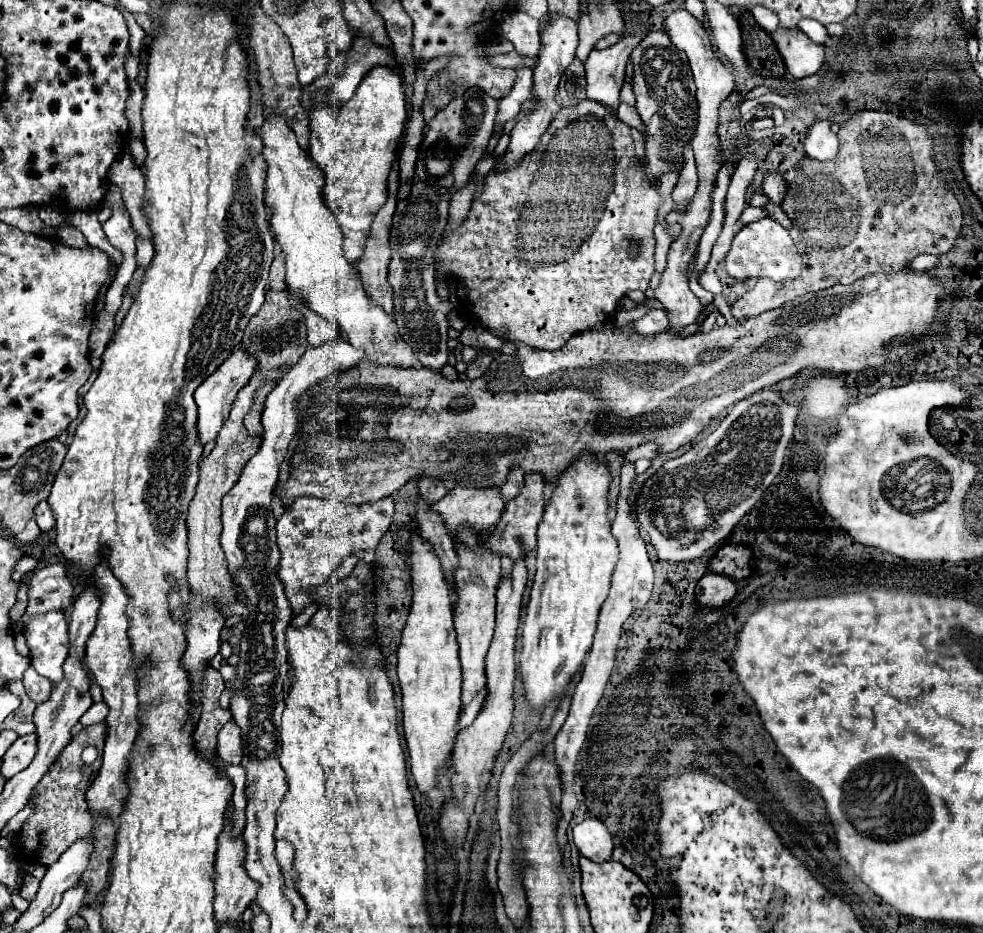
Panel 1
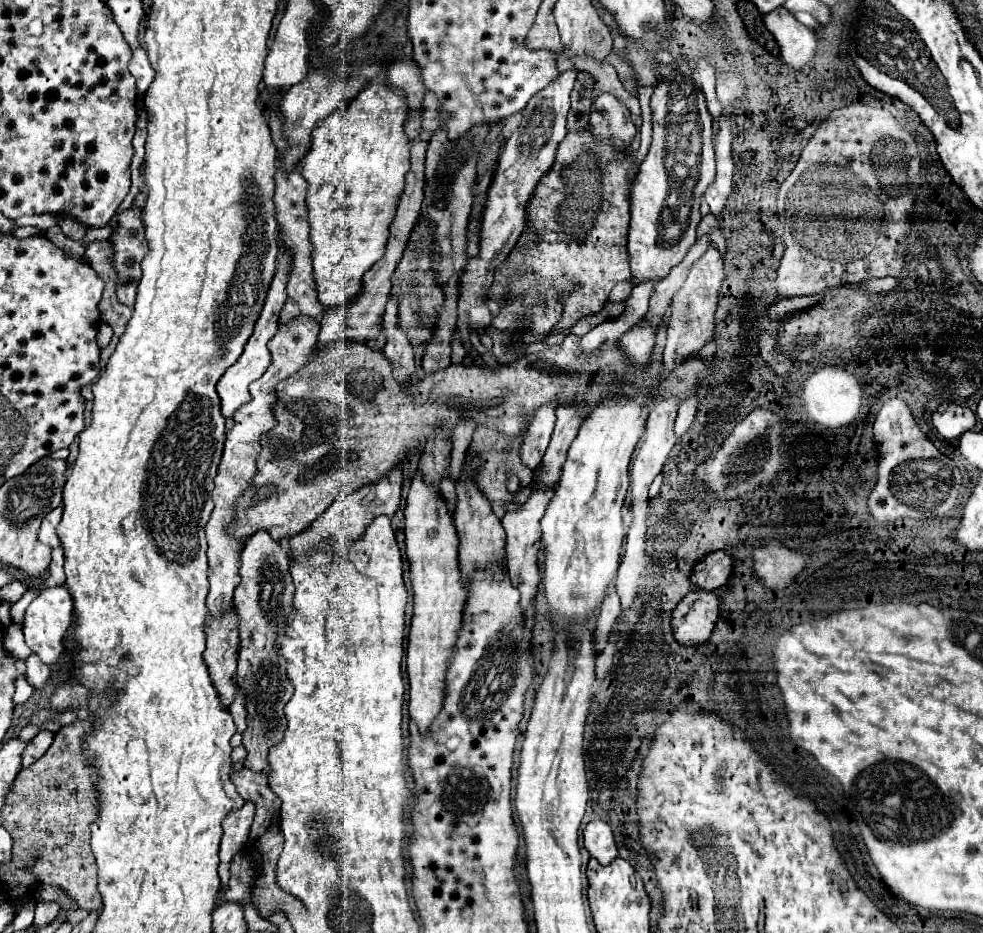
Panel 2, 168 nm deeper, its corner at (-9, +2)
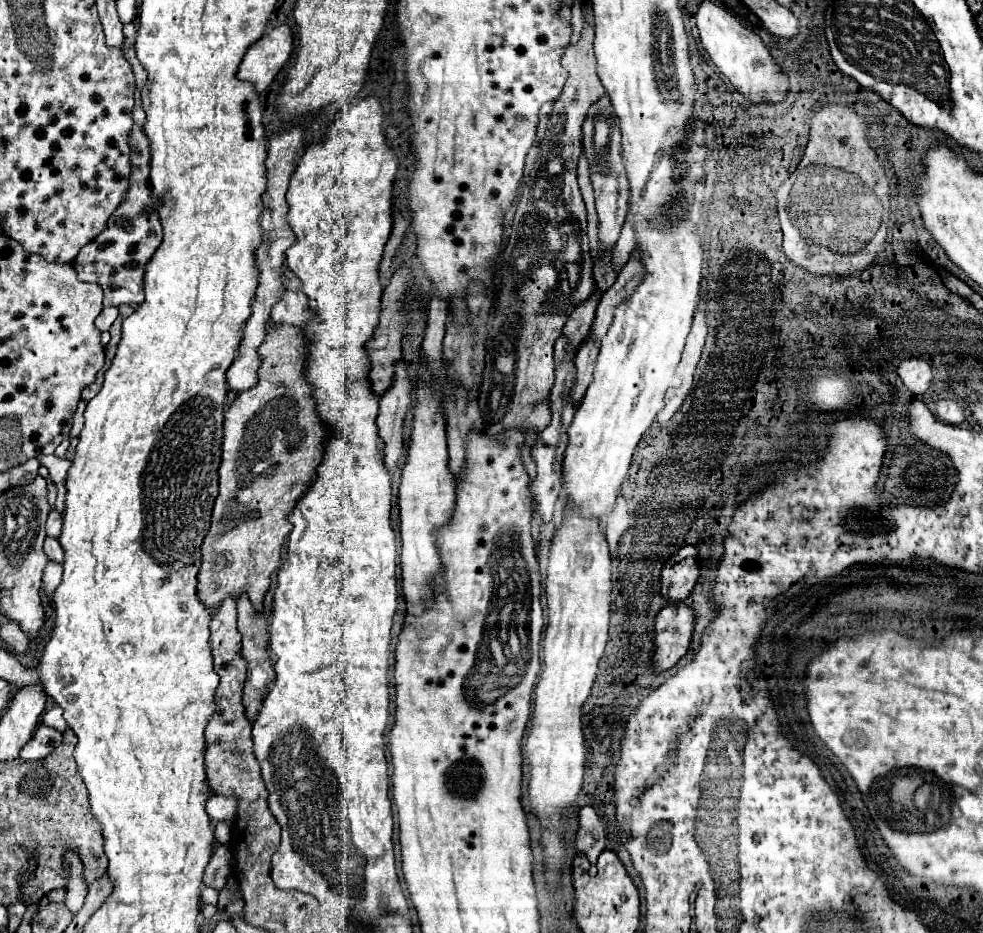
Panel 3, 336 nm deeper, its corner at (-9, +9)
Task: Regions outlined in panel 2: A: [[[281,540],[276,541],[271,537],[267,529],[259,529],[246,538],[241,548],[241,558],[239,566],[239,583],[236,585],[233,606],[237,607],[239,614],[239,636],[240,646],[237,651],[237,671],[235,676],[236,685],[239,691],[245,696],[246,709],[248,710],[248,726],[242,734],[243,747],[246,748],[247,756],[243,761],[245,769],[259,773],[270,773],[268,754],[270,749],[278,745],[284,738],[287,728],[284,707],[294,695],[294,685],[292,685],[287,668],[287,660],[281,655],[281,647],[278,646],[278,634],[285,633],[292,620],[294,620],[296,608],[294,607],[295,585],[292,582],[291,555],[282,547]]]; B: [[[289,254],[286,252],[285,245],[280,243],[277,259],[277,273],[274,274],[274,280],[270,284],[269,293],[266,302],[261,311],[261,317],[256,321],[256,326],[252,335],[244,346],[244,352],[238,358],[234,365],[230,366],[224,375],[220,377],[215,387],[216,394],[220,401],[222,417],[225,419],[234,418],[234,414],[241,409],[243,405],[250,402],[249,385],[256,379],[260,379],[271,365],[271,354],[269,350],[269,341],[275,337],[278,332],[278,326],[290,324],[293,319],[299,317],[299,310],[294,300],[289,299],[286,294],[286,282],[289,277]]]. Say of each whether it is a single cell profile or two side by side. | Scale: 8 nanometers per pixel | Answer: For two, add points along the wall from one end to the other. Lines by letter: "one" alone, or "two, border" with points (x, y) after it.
A: one
B: two, border (287, 297), (278, 313), (279, 325)

